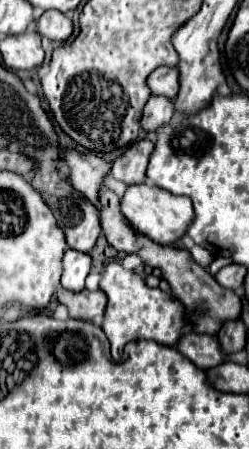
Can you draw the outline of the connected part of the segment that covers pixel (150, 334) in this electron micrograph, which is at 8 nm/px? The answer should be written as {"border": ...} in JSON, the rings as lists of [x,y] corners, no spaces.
{"border":[[[111,261],[105,267],[101,279],[101,291],[109,299],[101,329],[105,331],[111,343],[111,357],[115,361],[121,359],[123,347],[135,339],[149,339],[161,345],[177,345],[181,329],[185,327],[185,307],[175,295],[163,293],[161,289],[149,289],[135,271],[127,271],[117,261]]]}

